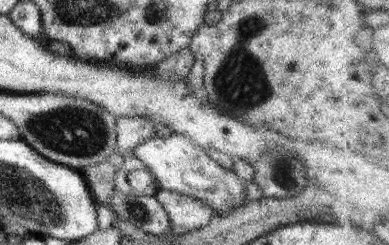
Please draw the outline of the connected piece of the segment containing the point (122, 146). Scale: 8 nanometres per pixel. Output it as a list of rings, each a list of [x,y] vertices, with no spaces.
[[[128,115],[116,119],[117,147],[120,154],[131,154],[131,150],[156,132],[154,121],[140,115]]]

